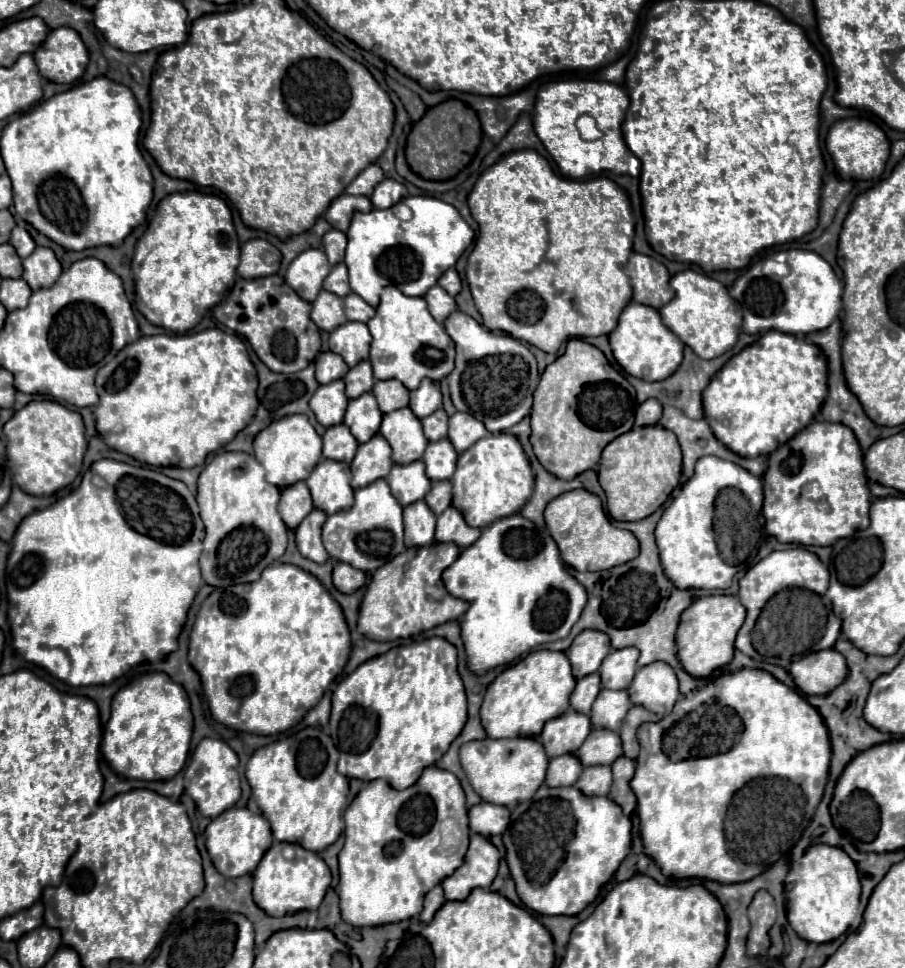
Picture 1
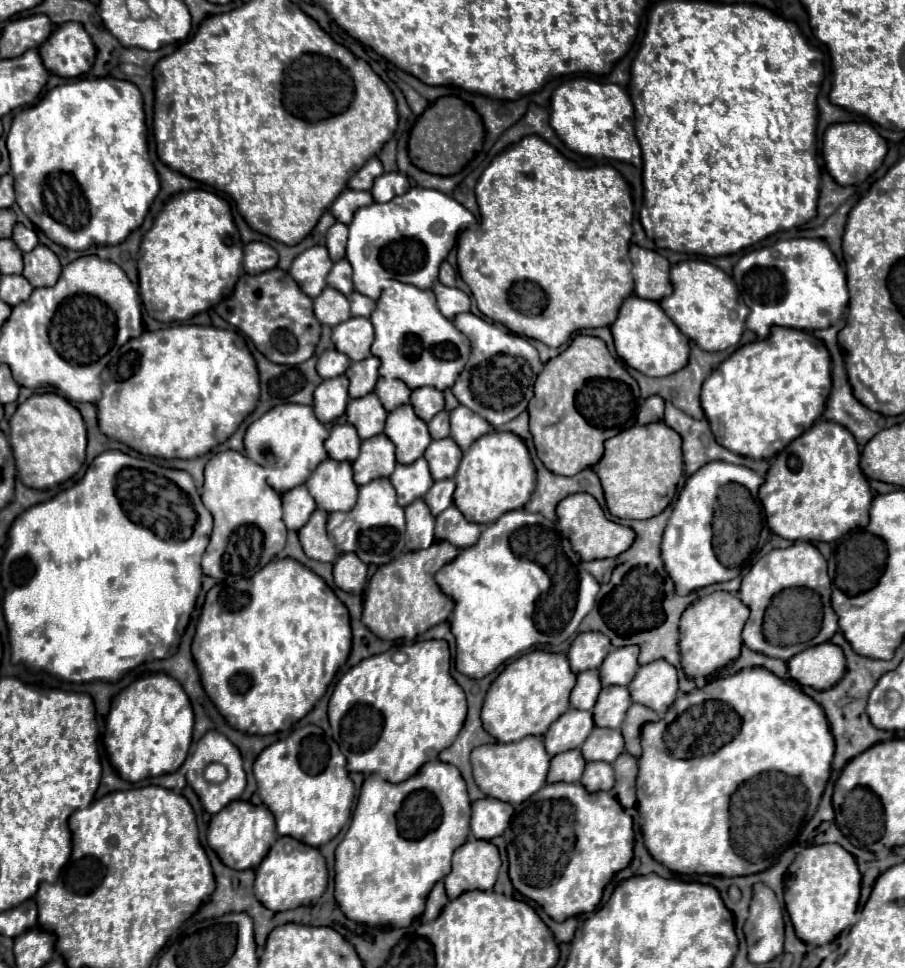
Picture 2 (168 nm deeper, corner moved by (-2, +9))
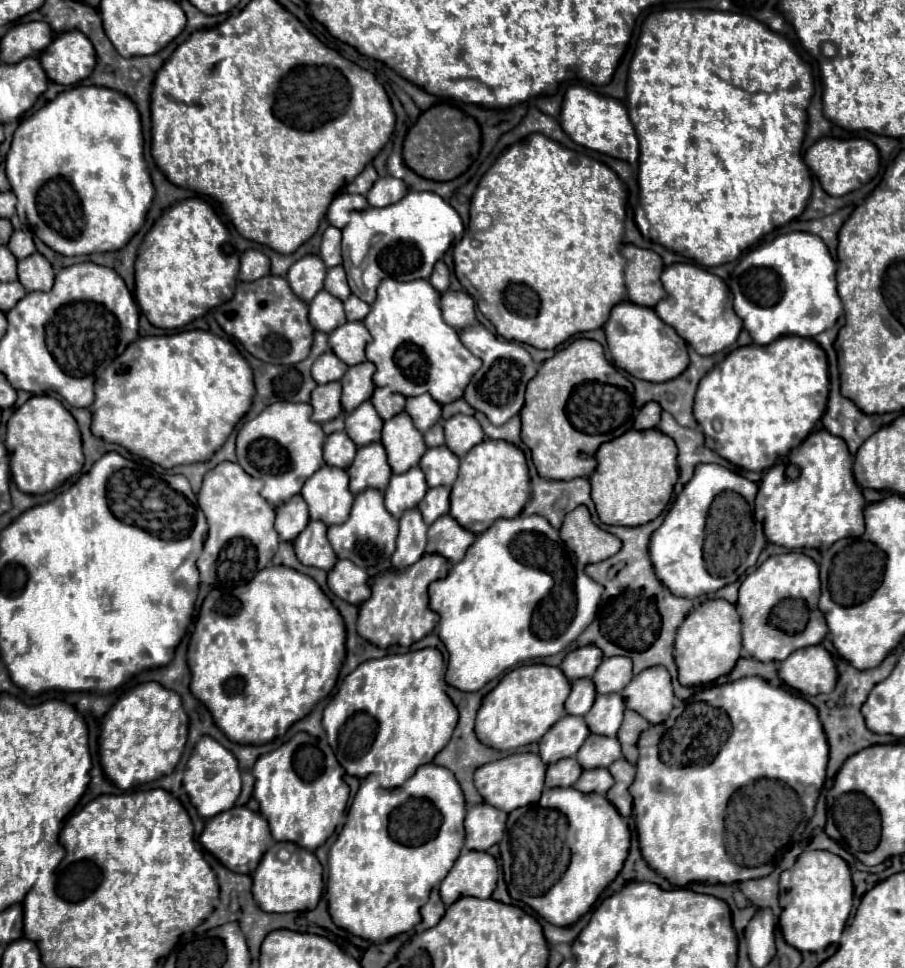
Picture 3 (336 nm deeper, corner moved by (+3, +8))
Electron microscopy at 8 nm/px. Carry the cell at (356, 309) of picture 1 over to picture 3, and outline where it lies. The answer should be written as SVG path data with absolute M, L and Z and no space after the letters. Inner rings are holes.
M351 294L345 302L345 312L347 312L347 320L363 320L369 312L369 304L365 304L363 300Z

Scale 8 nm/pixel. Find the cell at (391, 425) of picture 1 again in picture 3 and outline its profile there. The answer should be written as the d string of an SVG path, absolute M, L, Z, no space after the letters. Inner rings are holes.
M407 412L385 420L381 442L387 450L389 466L395 474L403 474L403 470L417 466L419 458L423 456L423 450L427 450L423 434L413 426Z

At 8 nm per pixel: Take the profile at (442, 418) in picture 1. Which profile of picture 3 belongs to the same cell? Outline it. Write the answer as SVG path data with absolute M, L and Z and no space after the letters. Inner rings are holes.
M437 422L423 436L425 436L425 444L427 446L441 446L443 444L443 424Z

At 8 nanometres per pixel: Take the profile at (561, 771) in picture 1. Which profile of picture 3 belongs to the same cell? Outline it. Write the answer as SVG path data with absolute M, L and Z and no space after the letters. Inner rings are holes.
M561 758L559 762L547 766L547 778L545 778L545 788L555 788L555 786L573 786L579 778L583 768L575 758Z

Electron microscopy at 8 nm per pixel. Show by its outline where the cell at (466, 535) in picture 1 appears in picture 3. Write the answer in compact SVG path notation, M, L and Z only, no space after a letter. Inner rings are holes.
M445 514L429 526L427 540L429 540L427 552L443 554L451 564L455 564L455 562L463 560L463 554L475 540L475 534L465 530L463 526L459 526L459 522L455 522L455 518Z

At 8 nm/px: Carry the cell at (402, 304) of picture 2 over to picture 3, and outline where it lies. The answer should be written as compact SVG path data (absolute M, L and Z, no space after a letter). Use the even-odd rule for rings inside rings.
M385 278L363 324L373 336L371 344L367 344L367 360L377 366L373 374L375 386L387 386L403 396L427 392L439 404L447 404L463 396L463 386L479 370L479 358L461 344L457 330L445 324L439 308L439 292L429 280L397 282Z

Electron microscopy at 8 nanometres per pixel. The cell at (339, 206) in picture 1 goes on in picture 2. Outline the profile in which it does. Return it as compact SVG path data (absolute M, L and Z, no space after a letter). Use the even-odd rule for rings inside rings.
M344 189L338 199L332 203L330 213L336 217L336 221L348 225L352 221L352 215L358 207L364 205L372 205L374 199L370 195L370 191L354 191L354 189Z

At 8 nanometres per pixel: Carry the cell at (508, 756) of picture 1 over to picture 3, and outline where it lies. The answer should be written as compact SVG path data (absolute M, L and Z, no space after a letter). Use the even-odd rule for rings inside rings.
M521 752L521 754L509 754L501 760L483 764L475 770L475 788L483 796L483 800L499 810L515 810L519 806L527 806L531 802L539 802L539 794L543 792L543 780L545 780L547 764L539 758L539 754Z

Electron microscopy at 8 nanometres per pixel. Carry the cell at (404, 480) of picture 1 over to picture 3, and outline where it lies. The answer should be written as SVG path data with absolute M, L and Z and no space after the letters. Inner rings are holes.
M413 466L403 474L391 476L391 482L385 490L385 508L395 518L401 518L405 510L415 508L423 500L425 492L427 492L427 482L423 478L423 472L419 470L419 466Z

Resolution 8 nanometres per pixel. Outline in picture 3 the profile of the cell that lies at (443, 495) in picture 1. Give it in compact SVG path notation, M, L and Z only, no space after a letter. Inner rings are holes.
M435 486L429 488L423 502L419 502L419 510L423 514L423 520L427 524L435 522L435 518L447 514L450 509L450 488L447 486Z

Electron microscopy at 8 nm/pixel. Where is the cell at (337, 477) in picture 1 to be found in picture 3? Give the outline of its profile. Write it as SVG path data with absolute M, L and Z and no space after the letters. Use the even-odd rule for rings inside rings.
M321 466L303 486L301 496L309 506L311 518L319 518L327 526L343 524L353 506L349 476L343 468Z

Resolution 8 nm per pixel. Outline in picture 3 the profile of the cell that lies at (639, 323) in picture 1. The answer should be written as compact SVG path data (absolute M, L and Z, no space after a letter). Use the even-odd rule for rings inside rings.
M627 300L619 302L617 306L613 306L603 330L615 366L619 366L635 378L649 382L667 382L679 376L689 364L687 342L683 342L683 338L679 338L679 334L669 324L665 324L653 308L639 306Z

